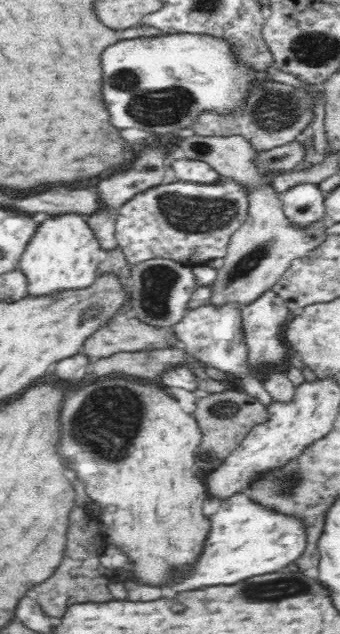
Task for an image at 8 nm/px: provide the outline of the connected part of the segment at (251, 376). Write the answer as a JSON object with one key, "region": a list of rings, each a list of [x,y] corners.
{"region":[[[228,303],[221,307],[204,305],[190,309],[178,324],[170,329],[178,340],[178,345],[183,348],[194,360],[198,360],[203,366],[212,366],[237,379],[239,389],[253,396],[264,406],[273,403],[270,393],[264,388],[263,381],[248,365],[248,349],[242,339],[241,307],[236,303]]]}

